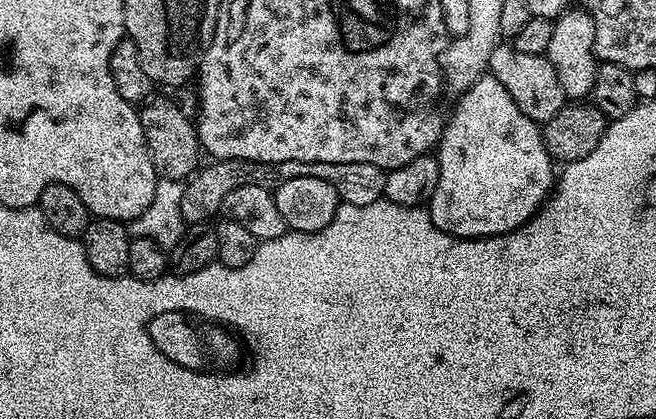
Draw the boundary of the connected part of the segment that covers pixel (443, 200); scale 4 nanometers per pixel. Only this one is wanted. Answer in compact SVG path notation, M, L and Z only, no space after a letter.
M490 74L481 76L480 80L471 84L457 100L460 101L457 102L452 117L446 120L442 128L438 145L438 159L440 161L438 186L434 186L434 194L432 199L428 201L426 210L432 215L434 226L438 226L438 230L451 236L460 236L463 240L479 240L482 236L503 236L505 232L512 232L515 228L524 225L536 213L536 209L544 203L549 193L553 191L554 172L552 176L552 167L554 167L554 161L548 155L544 145L544 133L541 125L537 124L535 120L526 118L526 114L522 114L522 110L518 110L518 106L514 106L514 98L510 98L510 94L506 94L506 90L502 87L502 82L498 82L498 78L494 78Z

